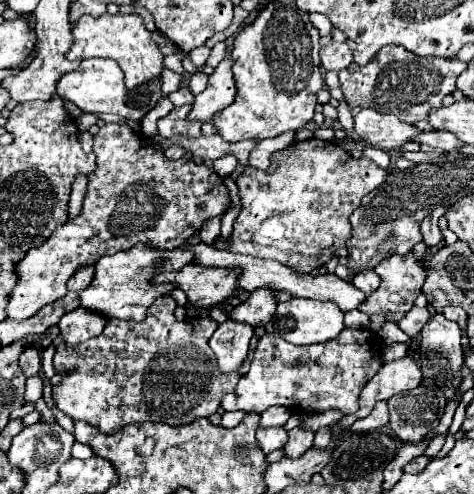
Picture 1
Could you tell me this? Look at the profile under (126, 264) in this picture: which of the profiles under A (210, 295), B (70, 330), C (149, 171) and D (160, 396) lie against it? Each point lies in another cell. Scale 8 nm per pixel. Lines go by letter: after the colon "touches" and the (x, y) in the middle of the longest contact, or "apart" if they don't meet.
A: touches (168, 270)
B: touches (93, 312)
C: touches (134, 246)
D: touches (136, 320)

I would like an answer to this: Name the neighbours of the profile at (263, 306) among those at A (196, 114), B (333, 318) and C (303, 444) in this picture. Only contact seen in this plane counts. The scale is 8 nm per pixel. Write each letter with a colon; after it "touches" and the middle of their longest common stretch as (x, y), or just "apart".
A: apart
B: touches (273, 315)
C: apart

